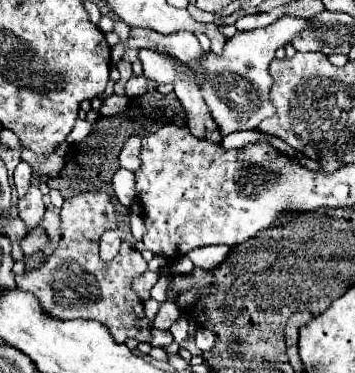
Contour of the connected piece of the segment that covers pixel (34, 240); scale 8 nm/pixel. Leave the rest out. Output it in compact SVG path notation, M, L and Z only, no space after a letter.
M40 229L40 231L34 231L30 235L26 235L22 241L20 241L20 247L22 247L22 253L24 257L32 255L34 251L40 251L42 247L46 245L46 233Z

